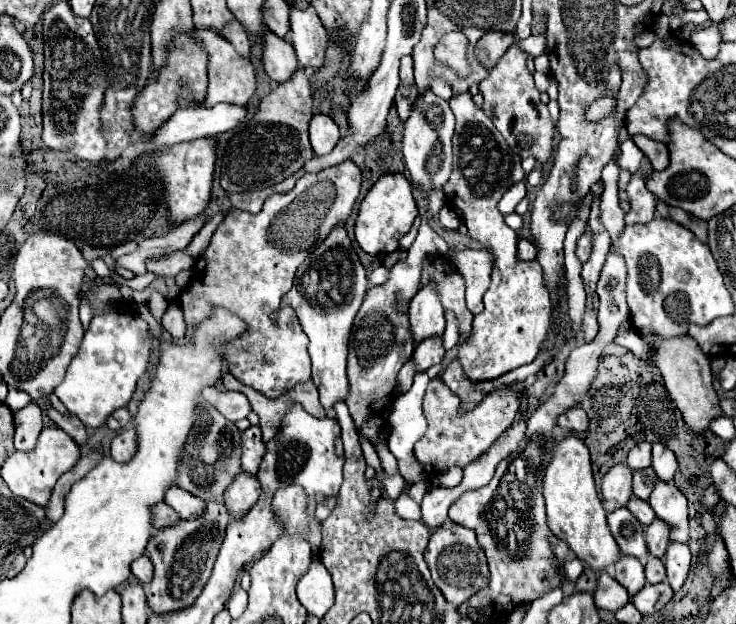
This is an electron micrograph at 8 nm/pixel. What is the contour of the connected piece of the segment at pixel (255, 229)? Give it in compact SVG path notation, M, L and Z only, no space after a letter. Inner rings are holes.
M344 160L342 164L324 168L316 174L304 174L292 192L288 194L272 194L260 214L248 214L242 210L230 210L224 222L214 232L214 238L208 250L198 258L194 266L194 274L190 284L180 294L180 308L184 312L184 320L190 328L208 320L214 308L224 308L246 322L246 330L234 338L232 342L224 342L222 358L228 364L228 370L234 378L248 386L256 386L262 394L274 396L284 394L296 382L306 382L311 379L312 364L308 354L308 336L300 328L300 320L292 308L280 308L282 298L292 290L292 280L298 266L304 262L304 256L328 236L332 226L346 222L352 212L352 206L358 198L362 182L362 172L352 160ZM276 314L276 320L270 318Z

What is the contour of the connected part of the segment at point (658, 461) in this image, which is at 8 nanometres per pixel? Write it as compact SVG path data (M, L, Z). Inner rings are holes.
M662 442L652 444L652 468L656 470L660 480L670 482L676 472L676 466L678 466L676 456L666 444L662 444Z

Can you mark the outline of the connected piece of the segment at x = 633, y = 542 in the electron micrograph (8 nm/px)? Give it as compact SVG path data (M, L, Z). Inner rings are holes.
M618 508L612 514L608 514L608 526L622 554L636 556L642 564L646 564L650 552L644 540L644 526L640 524L640 520L634 518L634 514L626 508Z

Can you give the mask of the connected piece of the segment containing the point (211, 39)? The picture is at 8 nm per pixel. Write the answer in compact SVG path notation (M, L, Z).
M198 30L196 36L200 36L200 40L204 42L204 48L210 54L210 64L208 64L210 84L208 84L208 94L206 94L204 106L214 106L214 104L220 104L220 102L246 104L256 90L256 76L254 76L250 60L244 60L234 50L234 46L226 38L222 38L220 34L216 34L214 30Z

